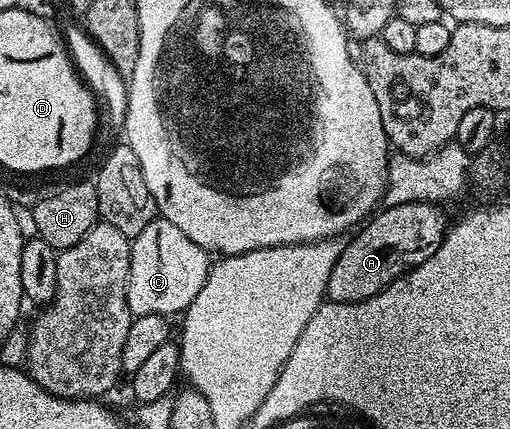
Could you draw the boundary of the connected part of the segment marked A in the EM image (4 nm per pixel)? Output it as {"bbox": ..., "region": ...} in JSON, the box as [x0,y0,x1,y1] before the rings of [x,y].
{"bbox":[327,199,446,303],"region":[[[409,199],[401,205],[381,208],[375,215],[369,216],[355,230],[356,238],[352,242],[349,240],[345,244],[342,255],[338,255],[338,263],[334,263],[334,271],[330,271],[327,300],[338,303],[365,301],[373,297],[375,293],[382,292],[387,285],[394,283],[414,267],[426,263],[426,259],[430,259],[430,255],[434,255],[434,251],[438,251],[438,247],[444,242],[446,224],[444,225],[444,213],[439,209],[440,207],[439,204],[427,199]]]}

